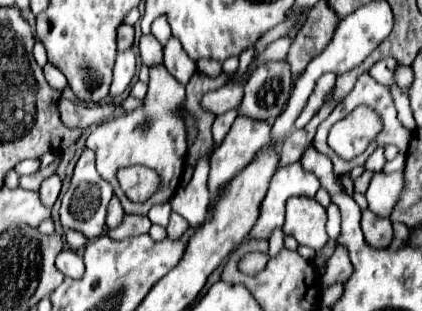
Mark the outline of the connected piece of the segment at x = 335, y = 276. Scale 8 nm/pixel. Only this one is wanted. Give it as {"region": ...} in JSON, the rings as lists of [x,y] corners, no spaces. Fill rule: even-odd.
{"region":[[[337,247],[329,259],[329,265],[327,265],[323,277],[321,277],[321,283],[323,283],[323,287],[335,285],[335,283],[345,283],[351,273],[353,273],[353,265],[349,263],[347,249]]]}

